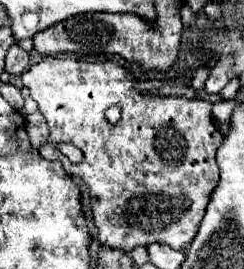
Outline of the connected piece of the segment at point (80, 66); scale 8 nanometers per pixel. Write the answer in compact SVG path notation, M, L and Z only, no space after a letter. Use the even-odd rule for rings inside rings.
M44 57L22 73L22 83L30 89L30 97L38 103L50 127L50 137L40 147L40 155L62 161L68 175L84 181L102 245L130 251L152 243L172 249L192 243L208 197L218 183L214 157L224 141L212 121L210 101L144 95L134 89L138 83L134 73L114 59L90 63L69 57ZM112 105L122 109L122 119L116 125L108 123L104 115ZM58 143L76 145L84 153L84 161L72 163L56 147ZM150 167L156 167L154 175L164 181L164 187L146 185Z

